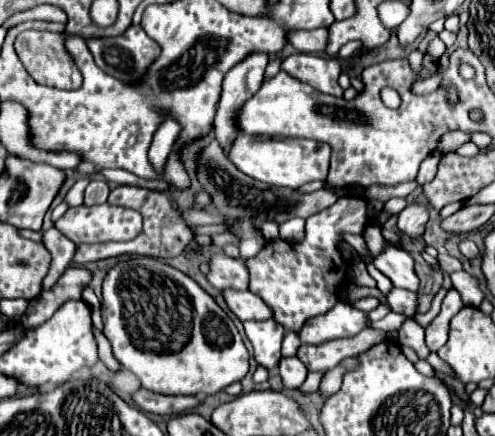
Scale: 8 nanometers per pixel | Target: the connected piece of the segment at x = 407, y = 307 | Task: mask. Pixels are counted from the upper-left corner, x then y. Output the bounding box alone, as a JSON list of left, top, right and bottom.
[387,288,419,316]

